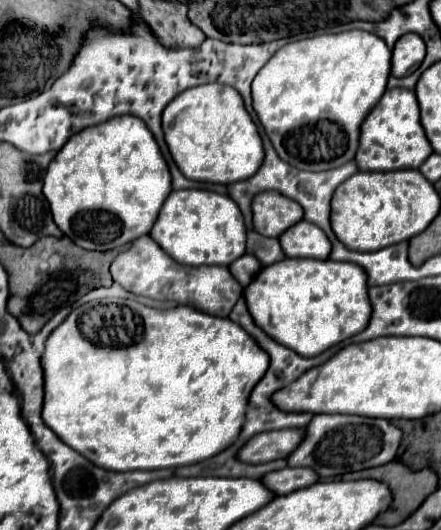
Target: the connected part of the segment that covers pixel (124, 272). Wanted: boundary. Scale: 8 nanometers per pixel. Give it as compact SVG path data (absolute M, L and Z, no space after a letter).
M142 236L126 250L126 254L118 254L112 262L112 278L124 290L148 296L154 300L172 300L182 306L192 306L200 312L212 316L228 316L244 288L234 280L226 266L184 266L174 262L150 236Z

